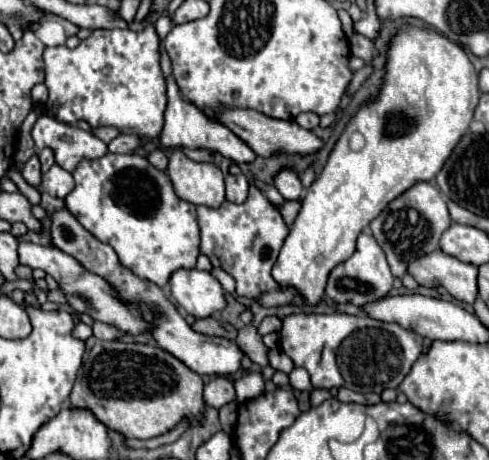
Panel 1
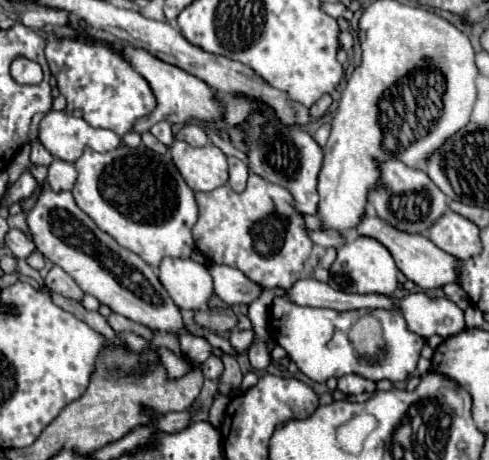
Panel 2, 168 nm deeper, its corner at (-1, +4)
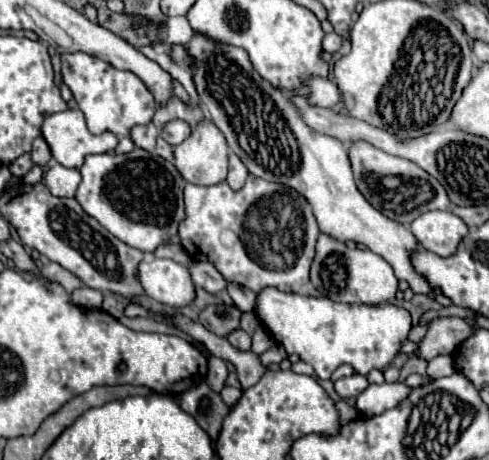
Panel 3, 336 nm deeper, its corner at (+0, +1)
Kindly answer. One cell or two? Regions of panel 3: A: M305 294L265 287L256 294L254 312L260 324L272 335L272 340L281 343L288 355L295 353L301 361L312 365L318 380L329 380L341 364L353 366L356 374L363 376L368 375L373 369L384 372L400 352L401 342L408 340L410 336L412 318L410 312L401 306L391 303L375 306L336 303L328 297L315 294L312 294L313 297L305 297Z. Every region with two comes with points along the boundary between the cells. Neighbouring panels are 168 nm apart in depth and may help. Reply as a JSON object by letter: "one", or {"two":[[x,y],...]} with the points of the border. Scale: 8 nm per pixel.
{"A":"one"}

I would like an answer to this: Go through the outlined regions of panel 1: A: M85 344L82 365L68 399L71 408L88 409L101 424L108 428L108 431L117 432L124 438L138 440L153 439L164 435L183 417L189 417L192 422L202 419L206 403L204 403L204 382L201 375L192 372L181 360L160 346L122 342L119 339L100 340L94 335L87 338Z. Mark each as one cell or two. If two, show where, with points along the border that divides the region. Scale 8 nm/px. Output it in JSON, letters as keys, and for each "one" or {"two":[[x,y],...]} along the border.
{"A":"one"}

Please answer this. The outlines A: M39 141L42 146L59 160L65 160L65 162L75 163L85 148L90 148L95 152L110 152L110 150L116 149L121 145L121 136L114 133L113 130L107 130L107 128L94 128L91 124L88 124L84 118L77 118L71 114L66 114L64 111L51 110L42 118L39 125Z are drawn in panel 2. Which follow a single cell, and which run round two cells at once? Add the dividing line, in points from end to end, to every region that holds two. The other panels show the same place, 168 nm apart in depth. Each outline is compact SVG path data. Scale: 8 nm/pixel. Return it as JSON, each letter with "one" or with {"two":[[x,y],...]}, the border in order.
{"A":"one"}

